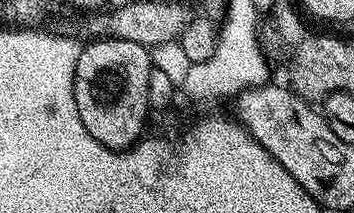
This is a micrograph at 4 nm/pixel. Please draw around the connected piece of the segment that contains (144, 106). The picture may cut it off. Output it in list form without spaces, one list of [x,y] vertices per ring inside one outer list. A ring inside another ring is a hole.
[[[101,38],[80,49],[73,76],[73,100],[81,115],[81,124],[89,128],[89,136],[111,150],[130,150],[144,137],[143,129],[147,126],[147,114],[151,110],[151,54],[148,47],[133,44],[133,40],[116,38]]]

